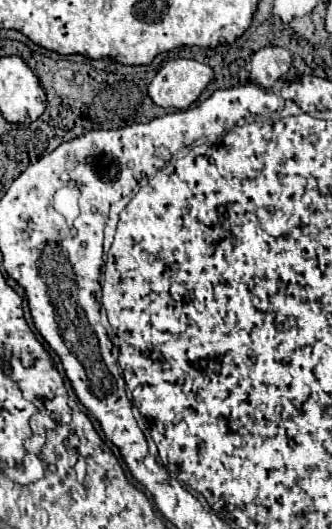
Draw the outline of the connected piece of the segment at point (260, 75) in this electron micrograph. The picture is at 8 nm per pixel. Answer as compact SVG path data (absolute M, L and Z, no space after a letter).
M263 47L251 59L251 81L271 89L277 79L281 79L291 67L291 53L283 47Z

